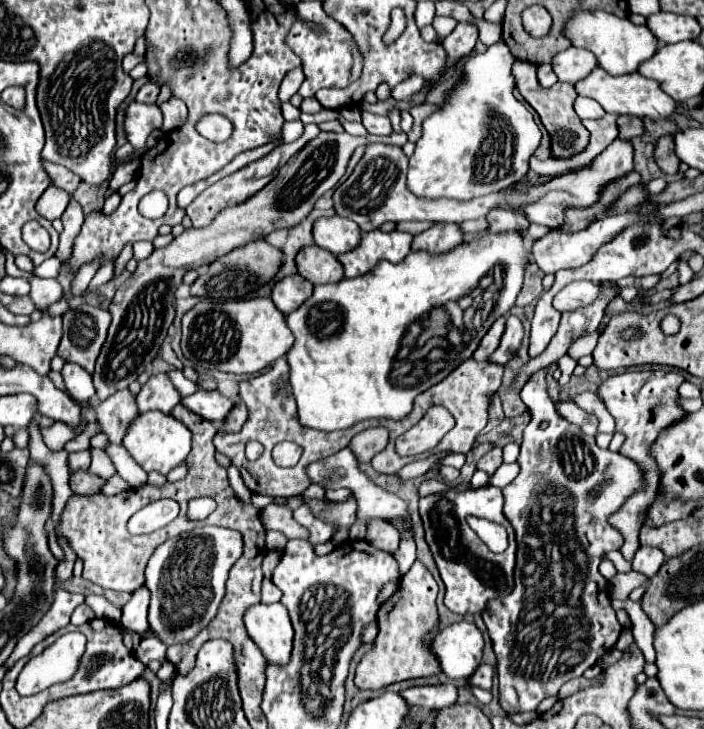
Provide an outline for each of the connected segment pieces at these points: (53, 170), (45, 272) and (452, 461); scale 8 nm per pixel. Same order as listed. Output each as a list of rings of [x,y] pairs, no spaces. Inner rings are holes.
[[[43,161],[43,167],[47,169],[49,177],[53,179],[53,185],[55,185],[55,187],[65,189],[67,193],[73,193],[73,191],[75,191],[75,187],[77,187],[77,183],[81,181],[75,173],[71,173],[69,169],[63,169],[61,165],[51,165],[51,163]]]
[[[53,256],[44,261],[41,265],[35,267],[33,273],[38,277],[56,278],[62,266],[63,263],[57,259],[57,257]]]
[[[453,453],[453,455],[447,455],[447,457],[439,459],[439,461],[435,463],[435,467],[433,467],[433,469],[439,469],[439,467],[443,467],[443,465],[451,465],[451,467],[457,467],[457,469],[461,469],[465,461],[466,461],[465,454]]]

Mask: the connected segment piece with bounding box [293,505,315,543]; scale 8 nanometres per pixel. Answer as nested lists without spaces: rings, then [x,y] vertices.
[[[301,505],[299,509],[293,511],[293,517],[295,517],[295,521],[297,521],[299,525],[303,525],[303,527],[309,531],[309,543],[311,543],[311,519],[315,519],[313,513],[311,513],[305,505]]]

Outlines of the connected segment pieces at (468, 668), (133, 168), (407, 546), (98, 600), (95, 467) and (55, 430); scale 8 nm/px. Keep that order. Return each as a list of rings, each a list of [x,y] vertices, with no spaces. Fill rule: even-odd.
[[[453,623],[439,631],[433,649],[449,679],[469,679],[483,663],[485,639],[475,623]]]
[[[131,161],[131,163],[123,163],[115,169],[111,181],[109,181],[109,191],[119,191],[119,187],[123,187],[125,183],[129,183],[131,179],[135,179],[137,175],[137,169],[139,169],[139,161]]]
[[[413,537],[401,539],[401,545],[399,545],[397,553],[395,553],[395,559],[399,561],[401,573],[405,573],[413,565],[413,561],[415,561],[415,543],[413,543]]]
[[[87,595],[85,603],[95,611],[97,617],[103,617],[103,619],[109,619],[113,623],[119,623],[119,617],[121,617],[121,609],[117,609],[113,603],[109,603],[105,597],[101,595]]]
[[[91,449],[91,473],[99,475],[99,477],[113,477],[115,475],[115,467],[111,465],[109,457],[101,451],[101,449]]]
[[[93,405],[81,409],[81,423],[75,425],[75,427],[71,427],[71,425],[67,425],[67,423],[61,423],[61,421],[53,423],[51,427],[39,427],[45,445],[47,445],[49,449],[53,449],[53,451],[61,451],[67,441],[71,441],[71,439],[75,439],[79,433],[83,433],[83,429],[87,427],[87,413],[89,413],[91,409],[93,409]]]

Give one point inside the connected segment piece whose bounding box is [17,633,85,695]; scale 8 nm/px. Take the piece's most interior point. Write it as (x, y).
(59, 662)

